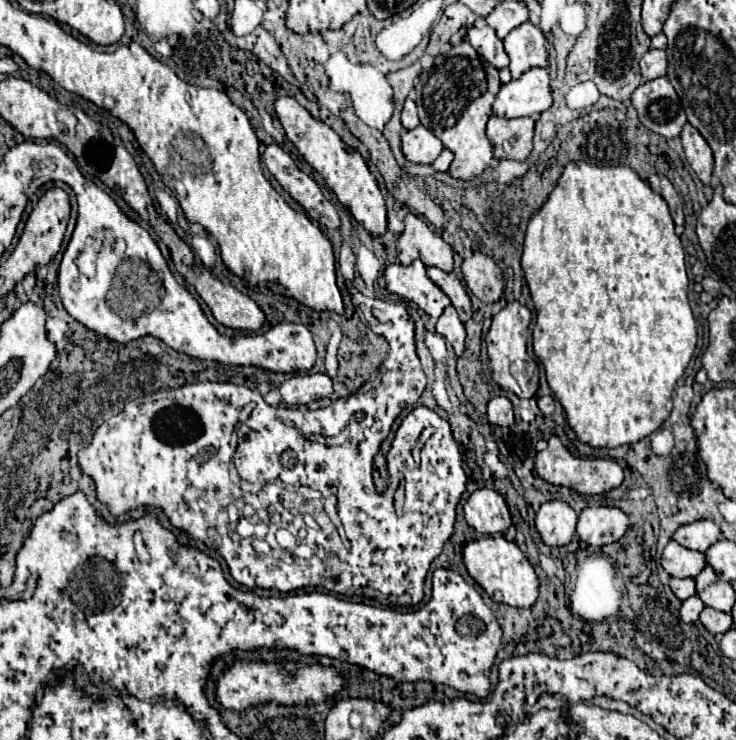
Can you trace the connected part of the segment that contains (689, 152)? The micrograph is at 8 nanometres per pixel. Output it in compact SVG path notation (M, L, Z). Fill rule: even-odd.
M685 123L683 131L681 131L681 141L683 141L683 149L685 149L689 165L693 167L697 177L705 185L709 185L711 173L713 173L713 151L711 151L711 147L707 145L703 135L691 123Z

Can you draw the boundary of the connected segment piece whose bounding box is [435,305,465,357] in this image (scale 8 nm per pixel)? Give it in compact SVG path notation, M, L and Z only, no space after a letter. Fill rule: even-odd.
M449 305L443 311L435 329L437 329L437 333L441 333L453 345L457 357L465 351L465 327L463 327L461 319L457 317L457 311L455 311L453 305Z

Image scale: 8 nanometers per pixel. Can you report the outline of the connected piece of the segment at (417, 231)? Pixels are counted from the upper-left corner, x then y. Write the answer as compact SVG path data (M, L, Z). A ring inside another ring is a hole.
M409 213L405 217L405 231L397 241L397 253L403 265L409 265L419 257L427 267L439 267L441 271L453 271L453 249L441 239L427 223Z

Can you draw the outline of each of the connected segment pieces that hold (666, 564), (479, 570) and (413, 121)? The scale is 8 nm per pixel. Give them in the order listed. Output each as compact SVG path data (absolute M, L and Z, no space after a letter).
M671 539L663 551L661 565L671 577L697 577L707 565L707 561L703 553L691 551Z
M485 537L467 543L463 549L463 561L469 575L483 587L483 591L497 603L507 603L511 607L531 607L539 599L539 577L531 567L527 555L505 537Z
M411 99L405 101L405 107L401 111L401 123L403 123L405 129L415 129L419 125L419 115L417 115L415 101L411 101Z

